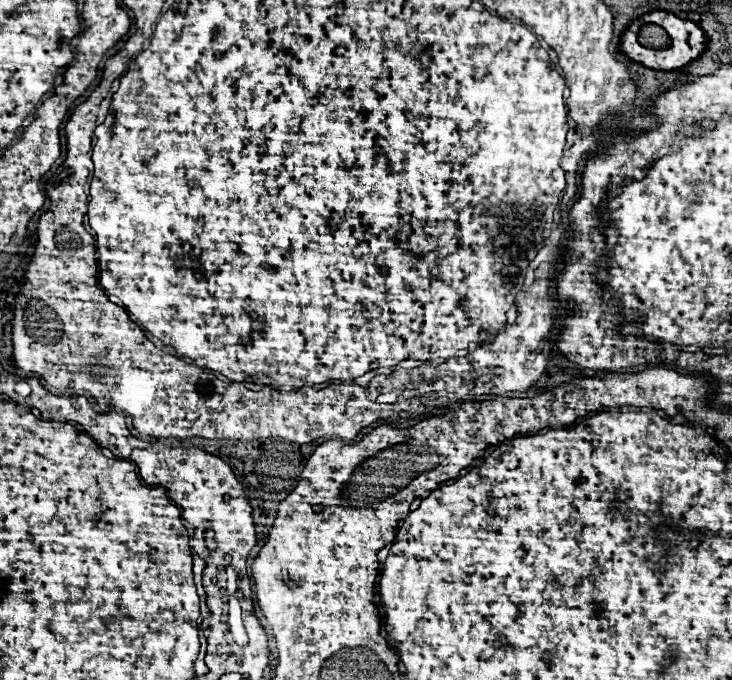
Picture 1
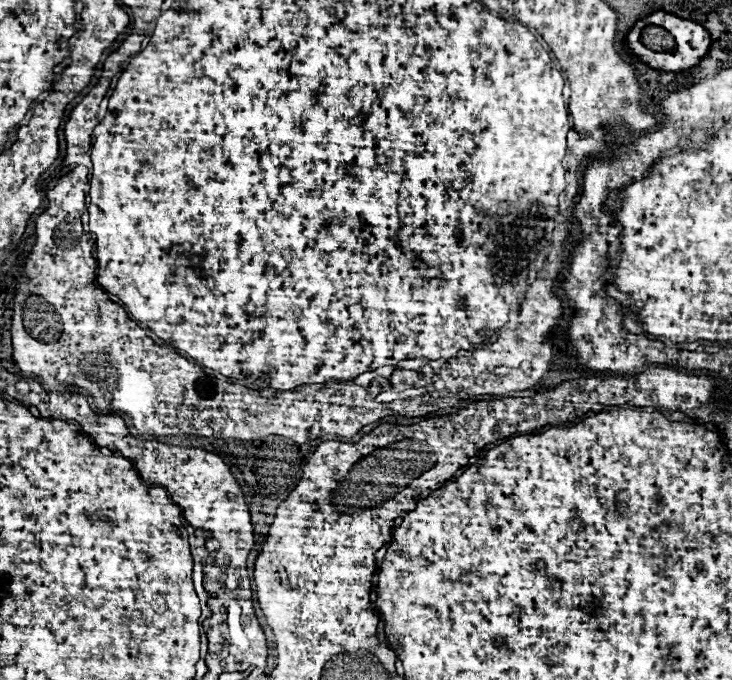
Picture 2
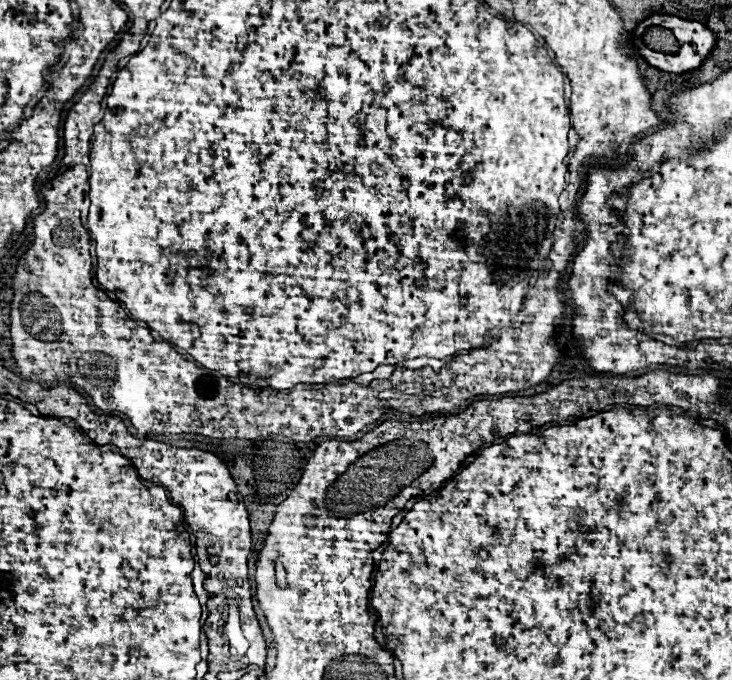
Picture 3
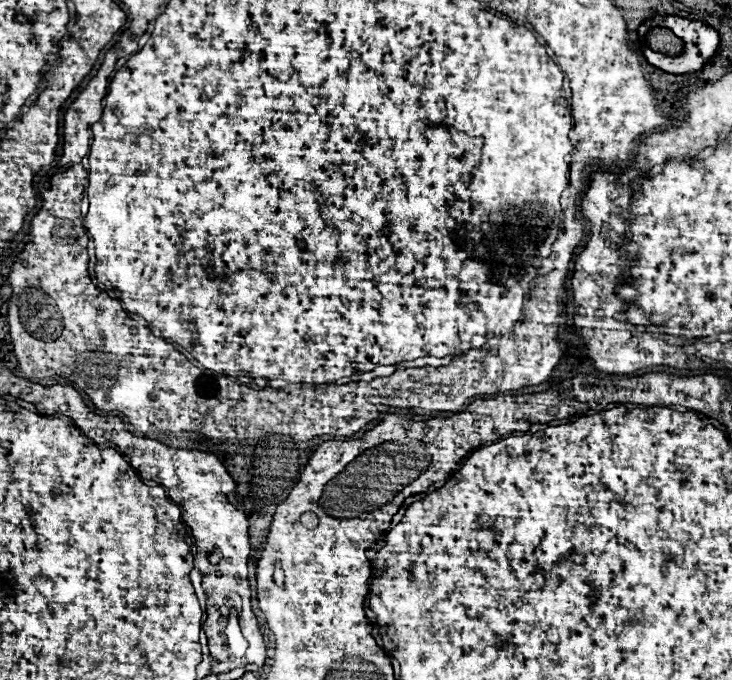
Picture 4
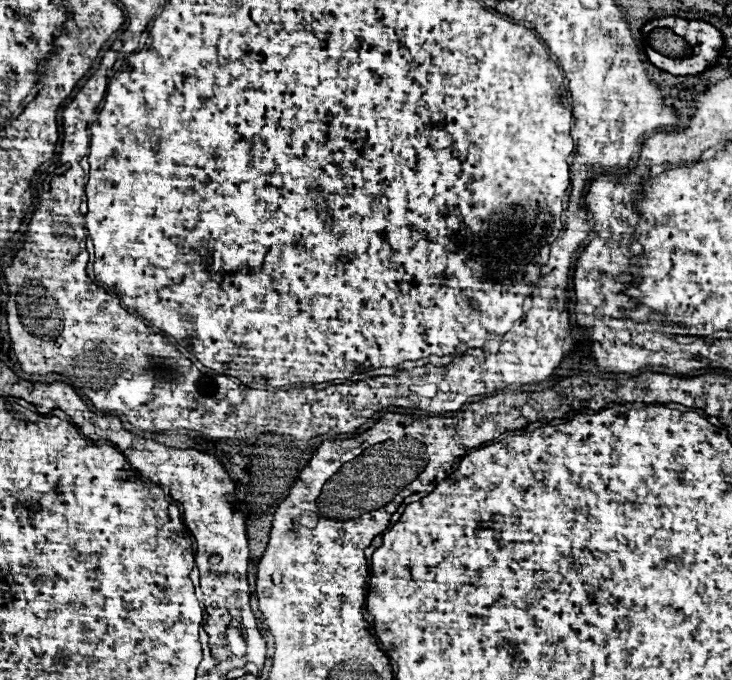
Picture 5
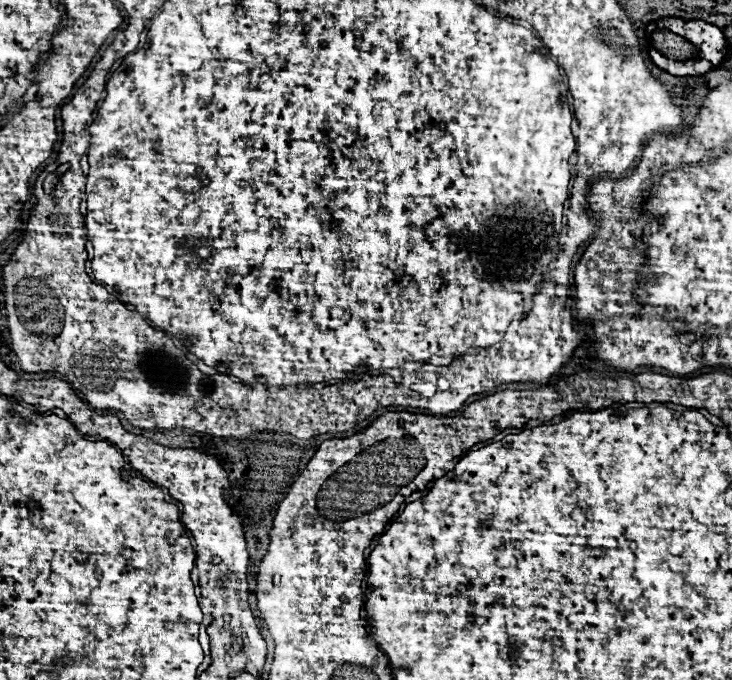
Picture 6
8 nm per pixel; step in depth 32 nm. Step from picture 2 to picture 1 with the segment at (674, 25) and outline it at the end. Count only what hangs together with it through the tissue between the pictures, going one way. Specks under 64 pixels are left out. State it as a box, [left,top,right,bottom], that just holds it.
[620,12,708,70]

